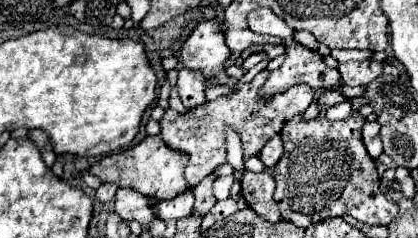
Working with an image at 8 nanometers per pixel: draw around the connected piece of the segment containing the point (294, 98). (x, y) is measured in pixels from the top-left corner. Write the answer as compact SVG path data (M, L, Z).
M261 70L255 80L249 84L243 84L233 96L219 96L215 100L207 100L203 106L197 106L195 110L187 110L185 114L179 114L173 108L167 108L163 118L159 120L161 126L161 138L167 146L185 152L189 156L189 164L185 166L185 180L189 188L199 184L209 172L213 172L219 164L225 162L225 136L223 136L223 124L229 124L235 128L243 142L243 156L255 156L261 152L263 144L267 144L279 130L283 128L283 122L287 118L293 118L293 114L303 112L311 100L313 90L311 86L291 86L291 90L285 90L283 94L275 94L267 106L259 106L259 86L267 80L267 74L271 70Z

